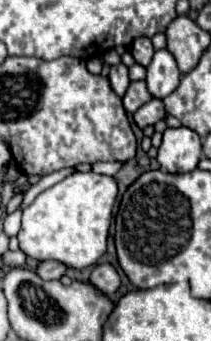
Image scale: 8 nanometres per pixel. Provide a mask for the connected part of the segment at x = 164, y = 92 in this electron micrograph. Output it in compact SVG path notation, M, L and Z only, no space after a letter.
M157 50L147 66L147 88L153 98L169 96L181 82L181 72L169 50Z

